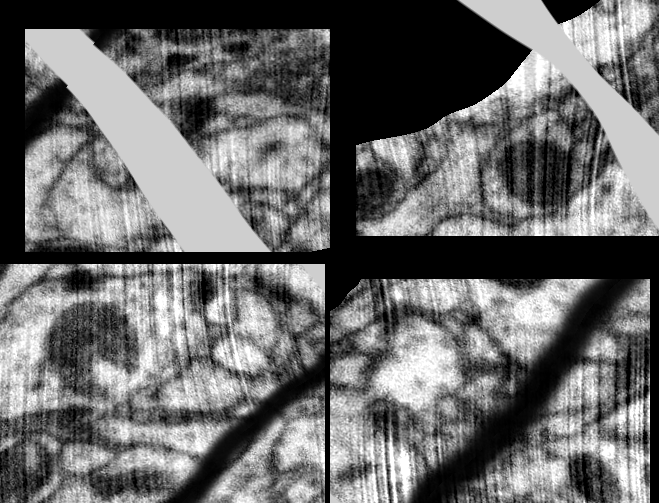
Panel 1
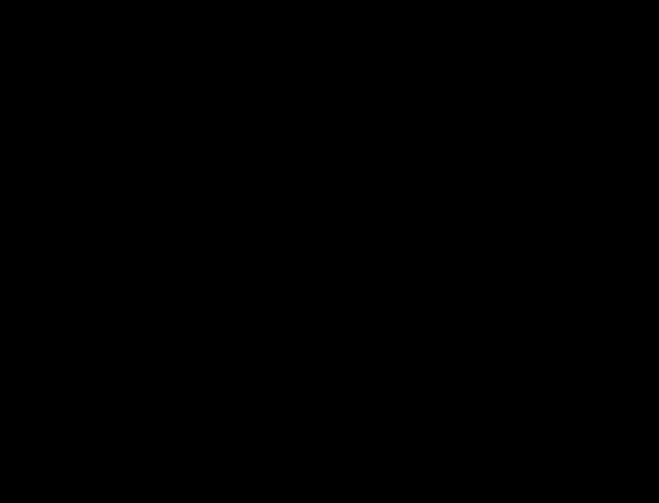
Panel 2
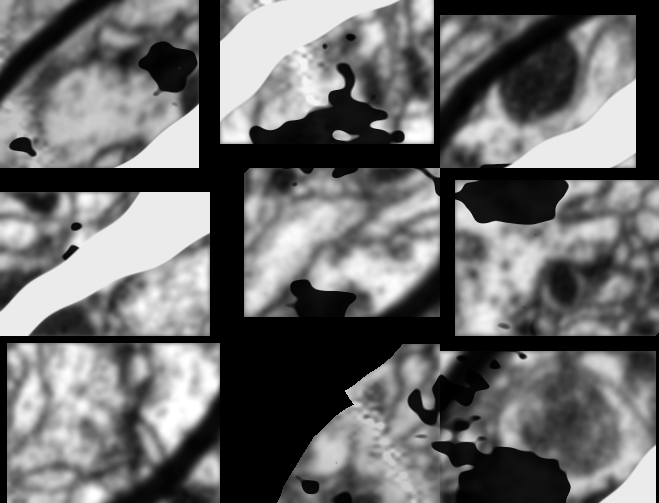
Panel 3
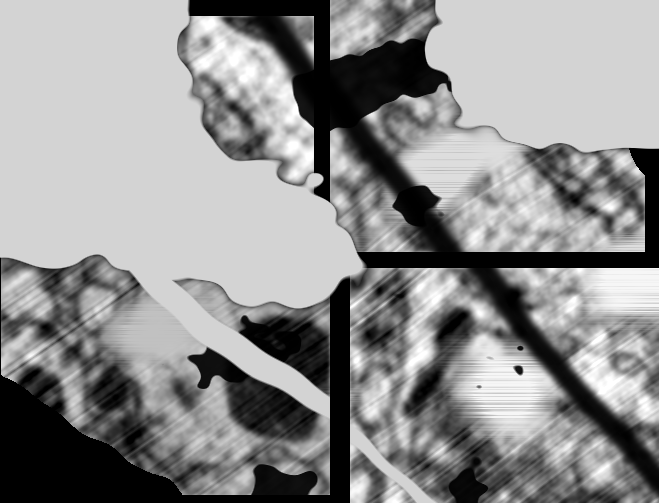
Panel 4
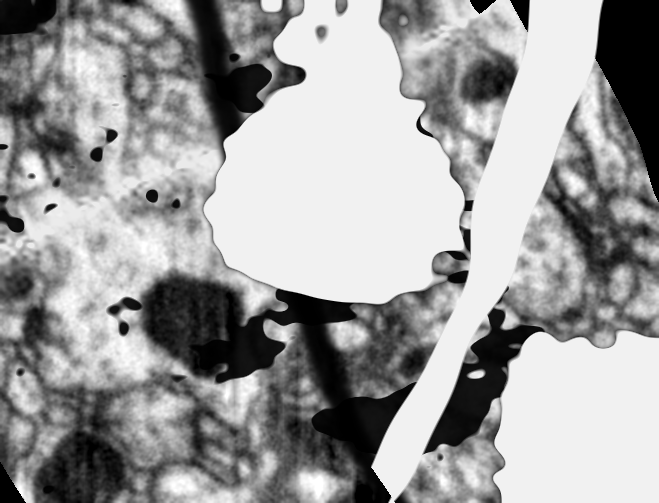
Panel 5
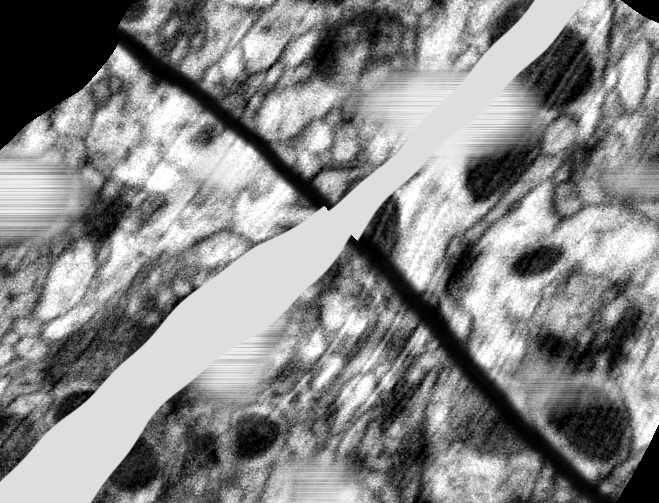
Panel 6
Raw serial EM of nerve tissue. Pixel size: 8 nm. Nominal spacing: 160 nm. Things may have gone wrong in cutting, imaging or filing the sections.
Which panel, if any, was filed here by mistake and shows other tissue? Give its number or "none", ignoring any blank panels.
none

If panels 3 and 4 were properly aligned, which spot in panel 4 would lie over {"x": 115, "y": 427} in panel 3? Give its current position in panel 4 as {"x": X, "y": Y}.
{"x": 546, "y": 279}

